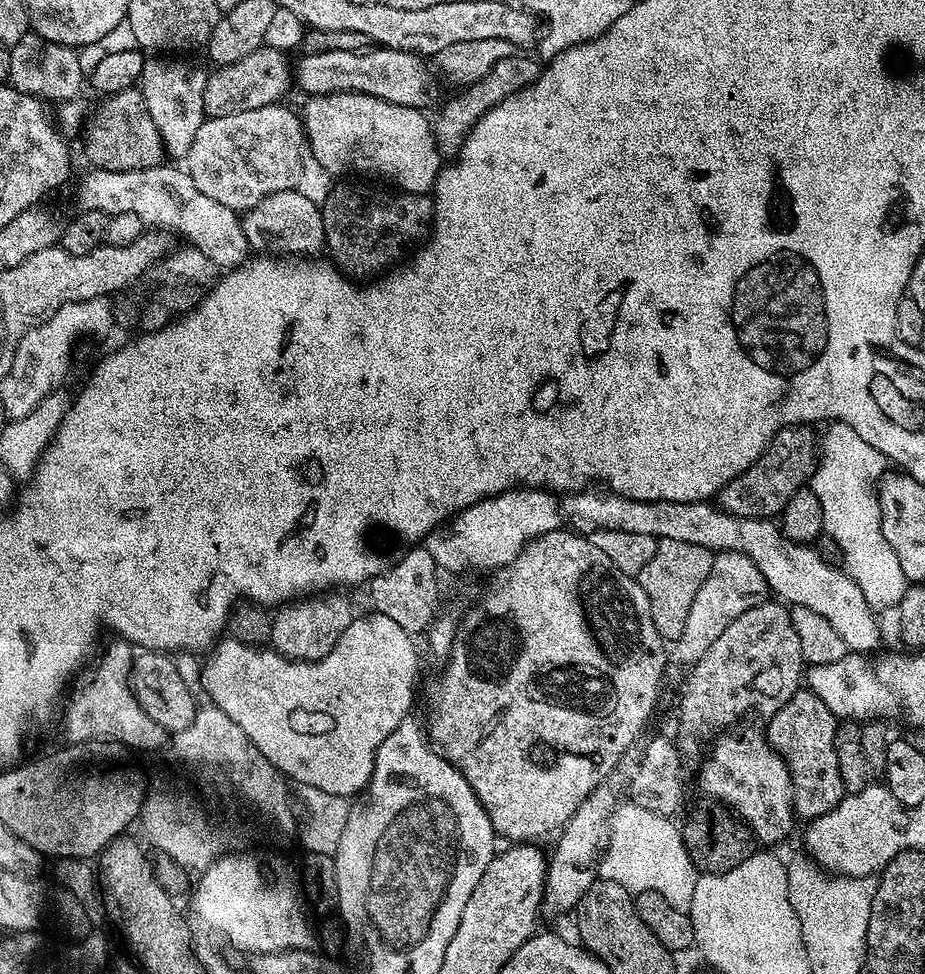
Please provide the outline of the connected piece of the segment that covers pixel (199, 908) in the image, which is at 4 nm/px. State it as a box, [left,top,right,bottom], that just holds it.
[191,850,314,952]

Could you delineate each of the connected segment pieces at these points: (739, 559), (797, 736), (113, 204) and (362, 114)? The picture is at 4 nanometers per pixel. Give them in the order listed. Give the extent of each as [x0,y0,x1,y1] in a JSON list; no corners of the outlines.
[[671,550,770,666],[767,690,846,822],[76,162,250,270],[302,92,442,193]]

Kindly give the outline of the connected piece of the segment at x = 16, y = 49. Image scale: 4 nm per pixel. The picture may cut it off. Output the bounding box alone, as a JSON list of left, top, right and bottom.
[7,31,86,102]

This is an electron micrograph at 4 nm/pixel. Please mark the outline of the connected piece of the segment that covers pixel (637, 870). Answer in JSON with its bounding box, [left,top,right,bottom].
[597,801,700,911]

